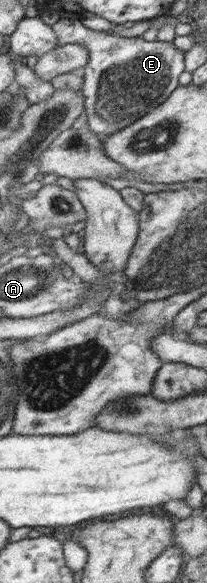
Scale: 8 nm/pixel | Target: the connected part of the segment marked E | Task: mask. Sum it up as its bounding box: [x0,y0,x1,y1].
[52,19,184,135]

